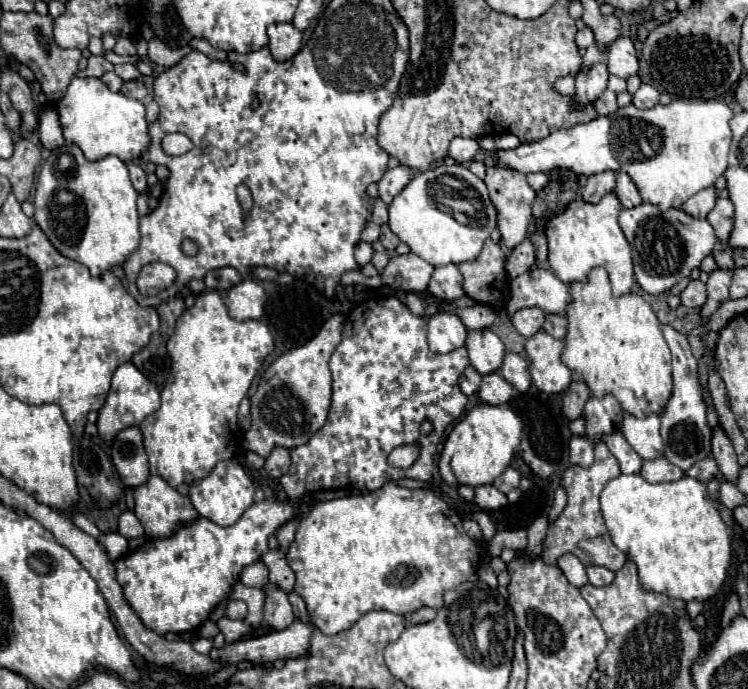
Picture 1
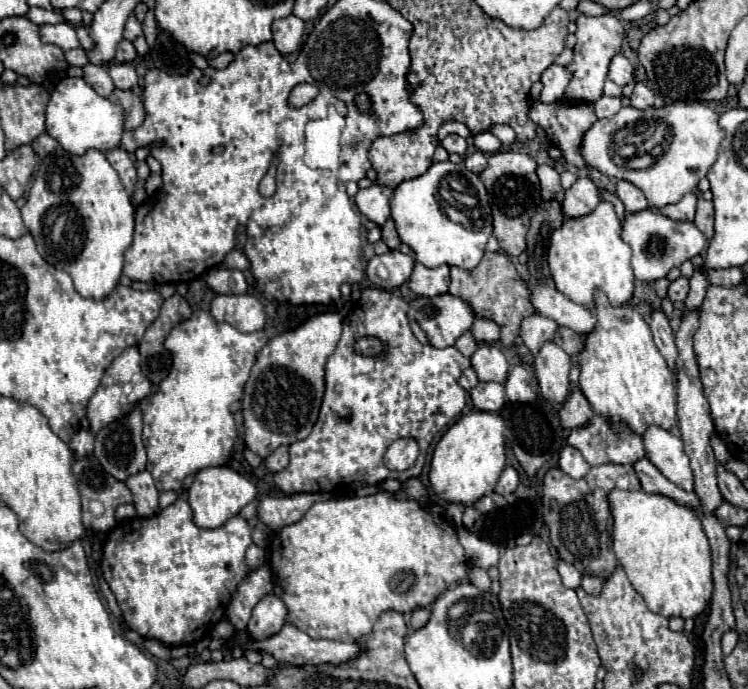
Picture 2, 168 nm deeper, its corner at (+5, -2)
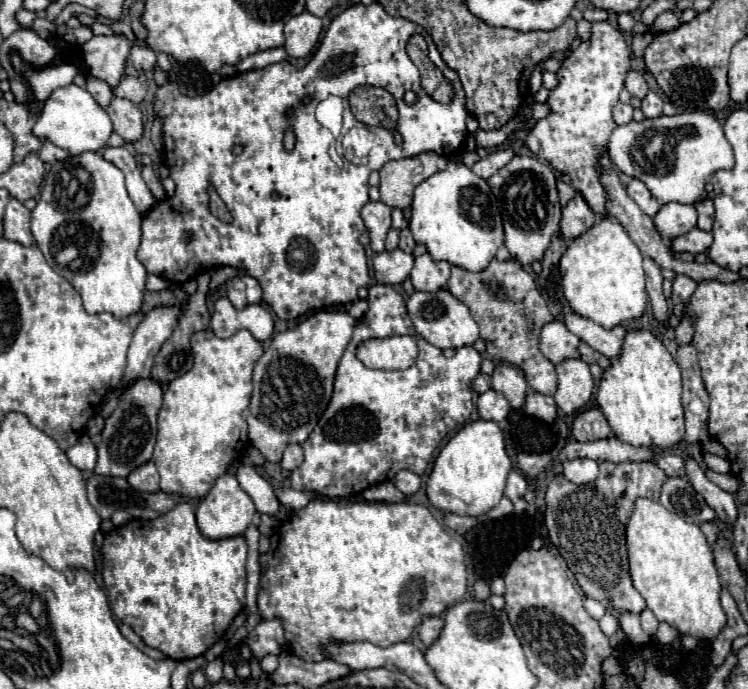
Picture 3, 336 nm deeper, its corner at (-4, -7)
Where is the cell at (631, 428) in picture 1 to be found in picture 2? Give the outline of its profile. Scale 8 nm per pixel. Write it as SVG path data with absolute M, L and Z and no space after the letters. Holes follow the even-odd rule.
M651 425L643 435L647 459L677 487L693 491L693 471L685 453L683 441L673 433L657 425Z

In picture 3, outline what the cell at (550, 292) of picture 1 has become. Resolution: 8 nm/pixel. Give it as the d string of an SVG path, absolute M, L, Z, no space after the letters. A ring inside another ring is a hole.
M576 312L564 314L562 320L570 332L574 332L580 340L590 344L594 350L598 350L606 358L616 358L620 354L626 326L614 326L612 330L606 330L600 324L588 320Z

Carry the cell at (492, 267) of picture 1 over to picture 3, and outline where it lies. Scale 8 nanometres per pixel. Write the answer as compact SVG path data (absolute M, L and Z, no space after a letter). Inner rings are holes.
M492 260L482 272L468 272L464 268L452 268L448 280L448 290L462 300L474 322L480 326L480 338L486 340L486 352L492 358L516 364L530 386L530 392L540 392L552 396L556 392L556 372L554 364L546 360L538 350L538 332L546 322L552 322L546 300L536 290L536 284L528 272L516 260Z

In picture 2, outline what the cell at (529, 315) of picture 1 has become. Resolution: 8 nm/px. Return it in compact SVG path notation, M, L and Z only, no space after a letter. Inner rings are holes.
M539 313L523 319L521 323L521 339L525 341L525 345L529 347L529 351L533 355L539 353L539 347L543 347L543 343L553 341L553 335L557 333L559 325Z

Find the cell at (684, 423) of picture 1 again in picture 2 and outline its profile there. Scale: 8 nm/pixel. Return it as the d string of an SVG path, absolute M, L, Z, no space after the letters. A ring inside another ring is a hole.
M651 307L651 331L653 331L655 345L661 351L661 355L665 357L669 369L675 369L675 361L677 361L675 337L673 337L669 319L665 317L665 313L661 309L655 309L655 307Z

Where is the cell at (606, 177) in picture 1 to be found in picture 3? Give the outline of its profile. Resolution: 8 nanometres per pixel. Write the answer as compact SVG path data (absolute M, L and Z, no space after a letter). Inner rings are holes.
M576 192L576 196L568 202L568 206L562 210L562 222L560 222L560 234L564 240L574 240L576 236L584 234L592 224L596 222L594 210L588 206L584 196Z

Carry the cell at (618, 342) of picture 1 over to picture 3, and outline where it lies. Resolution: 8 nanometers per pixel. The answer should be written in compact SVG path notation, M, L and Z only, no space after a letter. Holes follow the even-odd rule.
M640 328L626 332L620 356L610 360L610 368L602 374L596 402L620 442L628 442L632 446L672 448L684 436L680 396L682 378L676 360L650 330Z

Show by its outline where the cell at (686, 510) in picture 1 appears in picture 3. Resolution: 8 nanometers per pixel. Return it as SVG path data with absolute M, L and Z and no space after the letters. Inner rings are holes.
M638 498L630 522L626 526L626 550L634 588L642 594L648 608L658 620L668 622L680 634L692 634L704 640L712 640L720 634L720 628L724 628L726 620L720 608L720 576L714 564L712 548L708 546L706 536L696 524L688 524L674 512L668 512L660 502Z

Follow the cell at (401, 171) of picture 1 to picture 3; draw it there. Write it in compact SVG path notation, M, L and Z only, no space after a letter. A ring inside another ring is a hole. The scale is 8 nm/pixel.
M366 202L362 208L362 220L370 232L370 246L374 252L384 252L386 234L392 224L392 208L384 202Z

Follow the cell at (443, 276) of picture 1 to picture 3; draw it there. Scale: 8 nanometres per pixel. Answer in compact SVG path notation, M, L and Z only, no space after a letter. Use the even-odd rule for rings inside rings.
M430 254L416 258L414 268L410 272L410 280L416 290L422 292L438 292L448 288L450 278L450 264L448 262L434 262Z

